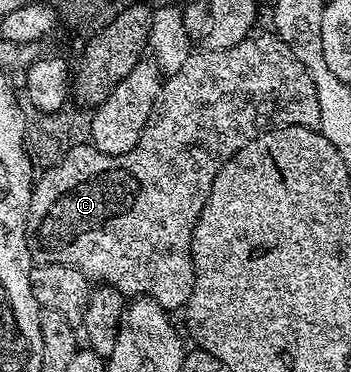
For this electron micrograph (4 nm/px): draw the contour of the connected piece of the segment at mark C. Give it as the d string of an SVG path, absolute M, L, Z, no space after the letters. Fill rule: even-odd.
M252 34L247 36L237 46L232 48L222 48L221 50L192 51L191 57L181 66L176 73L168 75L162 81L159 97L155 103L155 108L151 112L151 120L145 126L137 146L120 156L110 156L101 150L97 150L90 143L81 144L76 148L70 149L65 155L56 162L51 168L46 169L34 181L31 190L31 201L27 211L27 245L29 254L35 264L64 264L73 266L86 274L87 279L92 282L98 282L100 285L115 288L123 293L127 298L146 298L156 300L165 310L171 308L182 309L186 305L189 294L193 294L193 262L191 261L191 231L195 228L197 218L207 201L209 190L213 186L213 178L219 173L219 168L229 158L233 158L238 152L246 146L252 136L256 135L260 127L259 116L271 120L272 125L282 126L284 124L300 124L306 128L318 129L319 127L319 103L317 102L317 90L309 70L289 50L289 46L278 36L268 34L268 36L258 36Z

